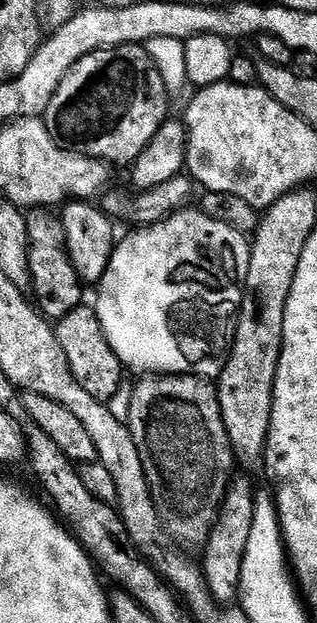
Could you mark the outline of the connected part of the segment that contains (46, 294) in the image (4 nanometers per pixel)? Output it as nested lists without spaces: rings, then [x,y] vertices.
[[[34,212],[31,218],[25,219],[26,237],[30,264],[30,282],[34,285],[34,294],[38,297],[36,306],[47,319],[57,320],[68,312],[83,305],[83,283],[79,282],[76,272],[70,268],[66,257],[66,241],[62,238],[62,223],[50,212]]]

